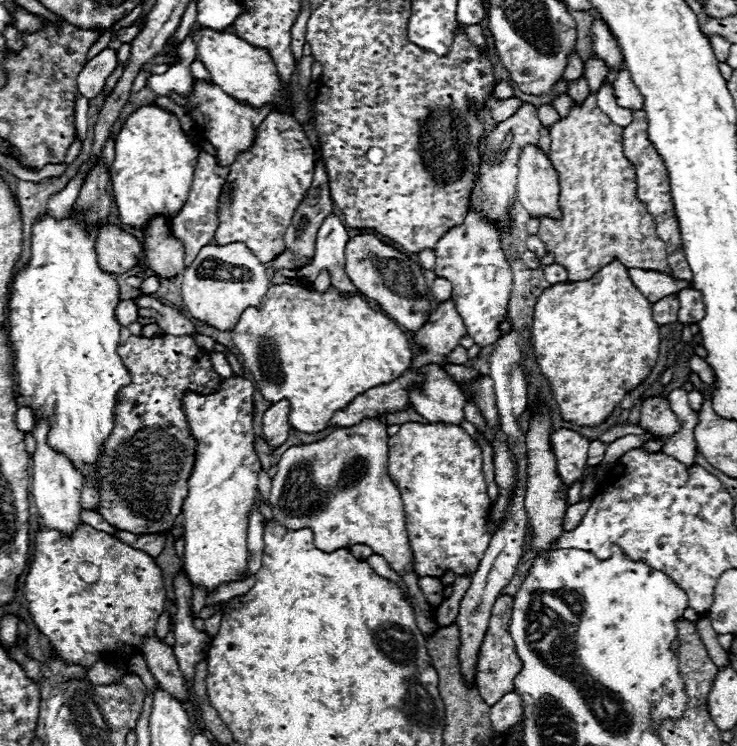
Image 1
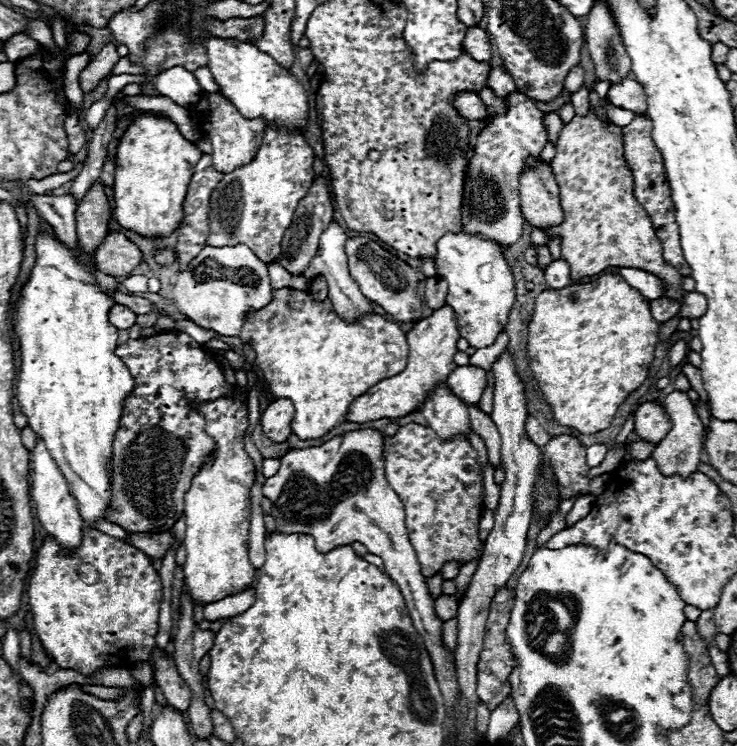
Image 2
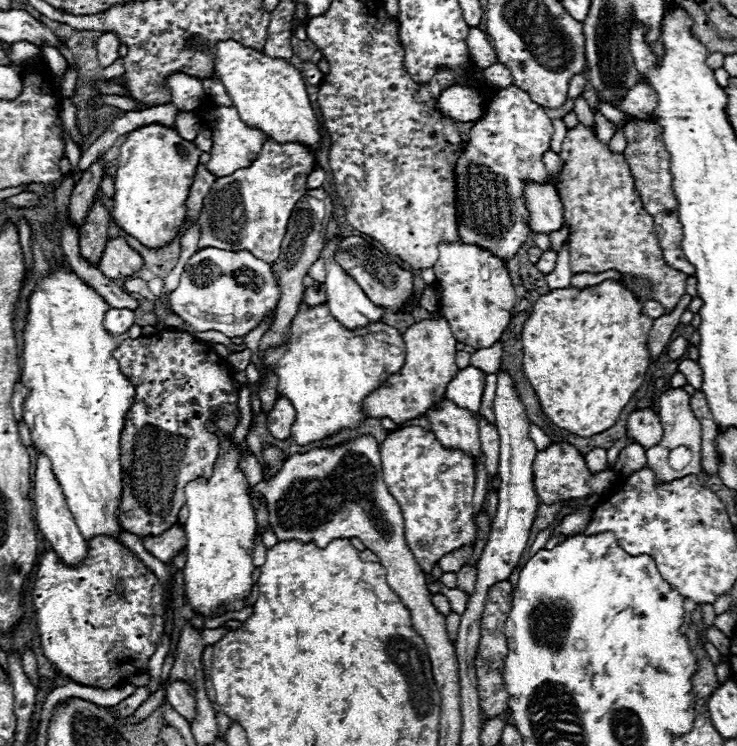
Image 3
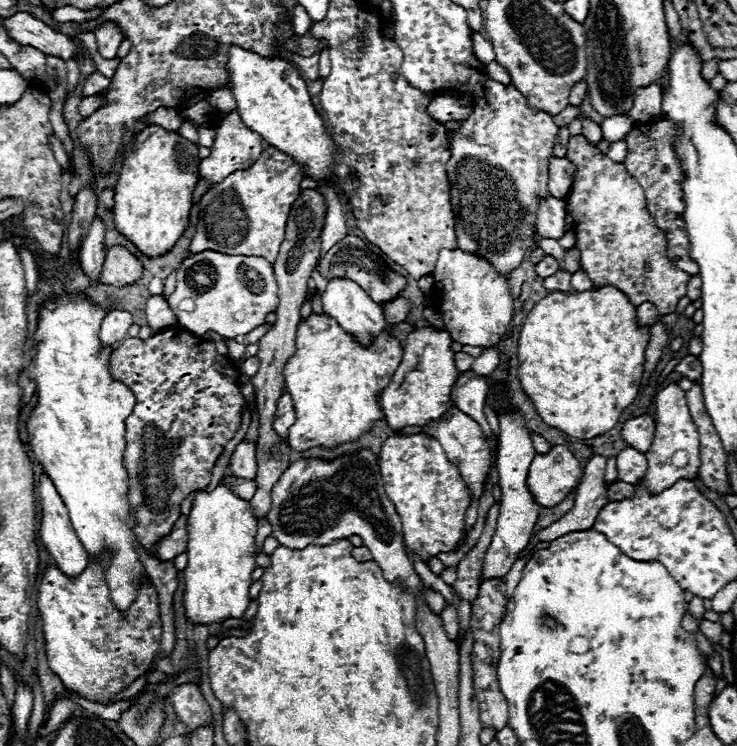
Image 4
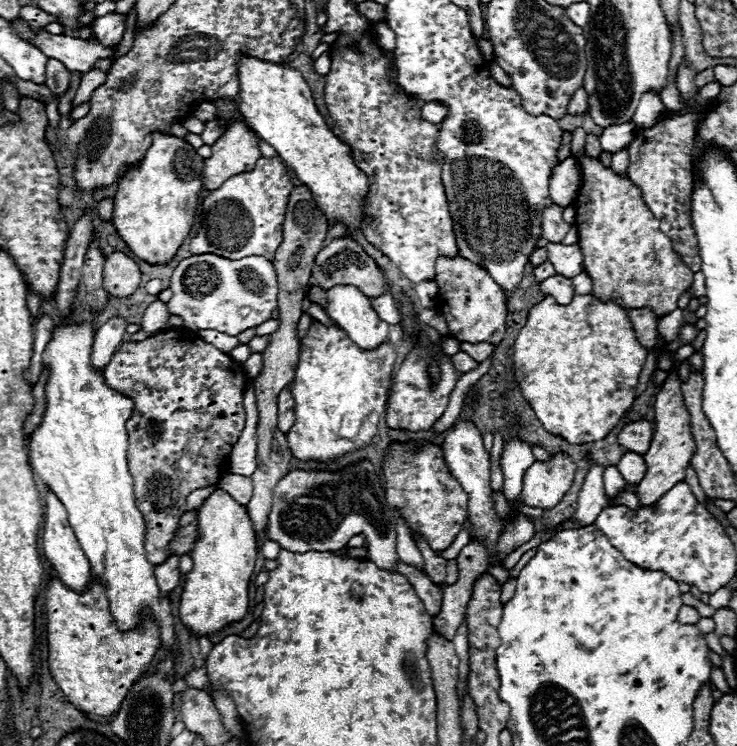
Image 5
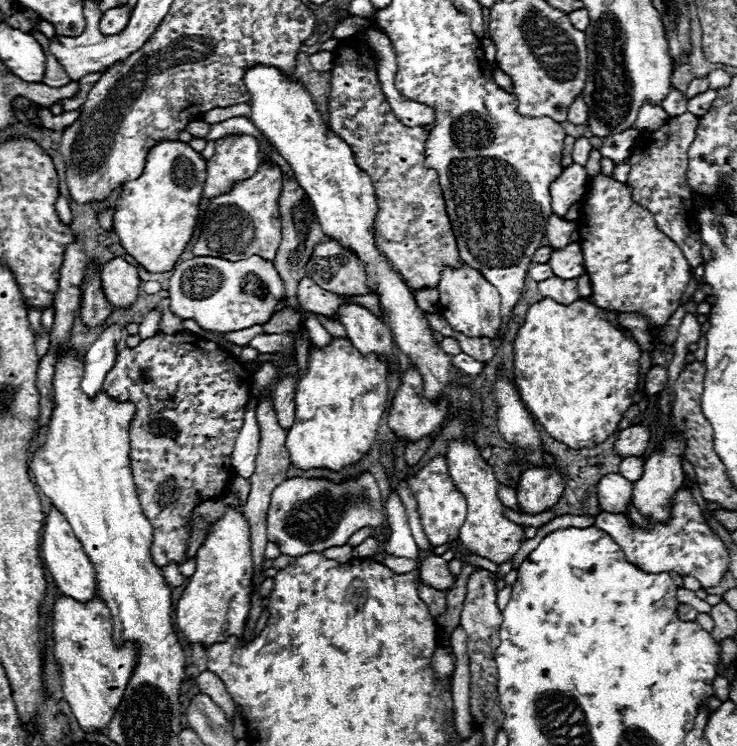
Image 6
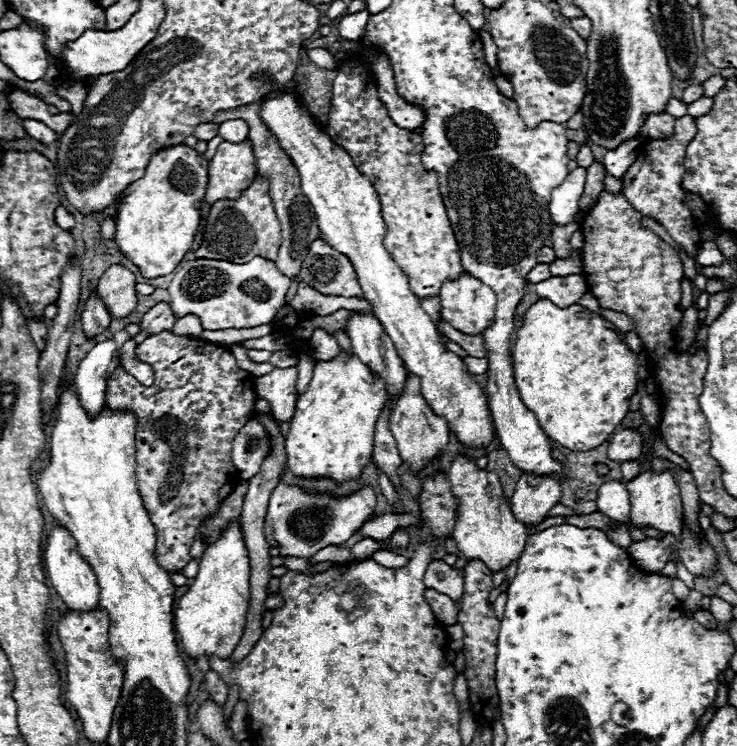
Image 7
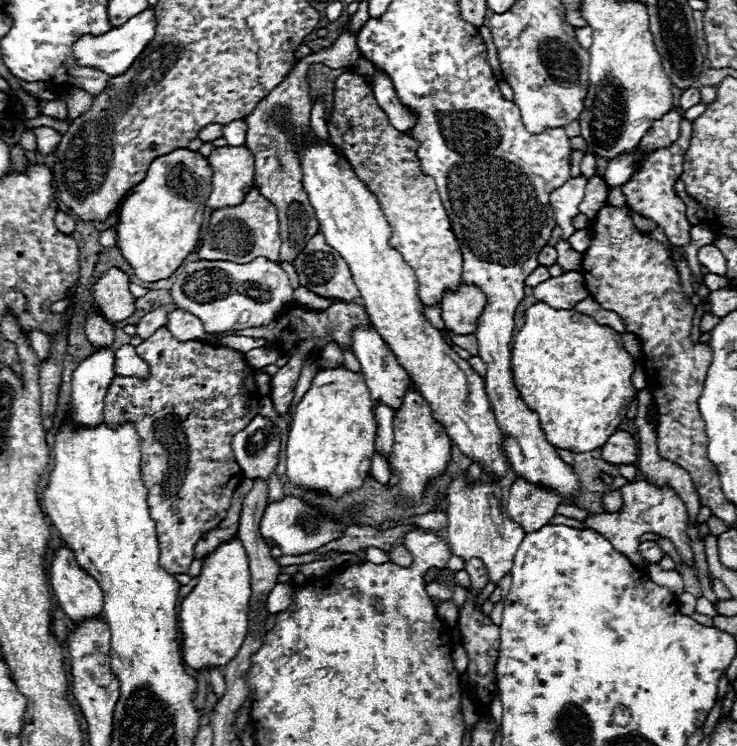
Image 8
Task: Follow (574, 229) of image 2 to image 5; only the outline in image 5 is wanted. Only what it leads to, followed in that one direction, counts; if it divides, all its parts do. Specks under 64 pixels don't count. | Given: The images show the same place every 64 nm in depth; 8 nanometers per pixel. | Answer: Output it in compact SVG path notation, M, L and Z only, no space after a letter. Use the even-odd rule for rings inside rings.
M584 154L584 158L578 164L582 172L582 182L578 188L578 196L572 204L576 208L578 246L584 254L584 272L594 284L592 294L600 300L614 298L626 308L650 306L654 308L658 318L674 312L678 308L678 298L690 288L694 274L674 254L670 238L666 238L666 234L658 228L658 220L644 204L640 188L632 184L628 176L616 174L612 166L604 166L598 158L590 158L588 154Z

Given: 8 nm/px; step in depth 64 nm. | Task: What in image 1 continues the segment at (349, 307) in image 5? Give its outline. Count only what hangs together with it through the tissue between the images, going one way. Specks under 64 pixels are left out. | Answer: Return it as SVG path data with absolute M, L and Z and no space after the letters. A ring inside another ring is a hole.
M328 214L316 234L316 252L314 262L310 266L304 266L298 276L318 276L322 268L330 270L332 274L332 286L340 292L356 294L356 286L350 282L346 270L344 270L344 248L348 242L348 232L344 222L336 214Z

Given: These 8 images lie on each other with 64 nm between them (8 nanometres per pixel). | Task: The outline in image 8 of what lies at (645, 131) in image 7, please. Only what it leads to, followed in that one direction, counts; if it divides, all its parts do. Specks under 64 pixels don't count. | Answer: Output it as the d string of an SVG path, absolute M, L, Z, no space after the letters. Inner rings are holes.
M668 112L660 120L654 120L652 128L644 134L644 140L640 140L638 152L648 152L654 148L670 146L678 138L680 120L682 120L682 116L676 112Z

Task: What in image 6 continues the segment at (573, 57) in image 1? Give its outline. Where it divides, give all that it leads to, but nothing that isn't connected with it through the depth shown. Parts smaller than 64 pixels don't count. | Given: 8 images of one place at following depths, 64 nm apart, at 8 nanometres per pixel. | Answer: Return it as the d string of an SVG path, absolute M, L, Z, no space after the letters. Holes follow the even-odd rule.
M580 94L580 96L570 104L570 108L568 108L568 120L570 120L572 124L584 124L586 118L588 118L588 106L584 104L584 98L582 98L582 94Z

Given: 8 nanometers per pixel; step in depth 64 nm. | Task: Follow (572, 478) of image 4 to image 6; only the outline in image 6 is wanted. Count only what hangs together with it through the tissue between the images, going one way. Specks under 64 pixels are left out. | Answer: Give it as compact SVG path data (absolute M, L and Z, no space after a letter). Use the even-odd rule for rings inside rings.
M558 466L528 468L520 476L516 488L518 504L524 514L540 514L550 510L564 494L566 476Z

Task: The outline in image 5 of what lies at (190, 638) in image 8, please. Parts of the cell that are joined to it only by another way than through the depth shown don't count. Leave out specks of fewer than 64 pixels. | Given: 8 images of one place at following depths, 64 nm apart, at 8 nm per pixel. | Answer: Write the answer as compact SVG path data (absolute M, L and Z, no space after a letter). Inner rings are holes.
M216 490L214 494L210 494L198 508L196 518L198 518L200 536L196 538L190 552L194 568L188 574L184 574L184 592L180 598L180 620L192 632L200 636L212 636L222 626L230 622L238 622L248 614L248 604L250 604L248 588L250 588L250 578L254 574L258 552L256 552L256 542L254 542L254 524L248 516L248 510L246 506L238 504L228 492Z

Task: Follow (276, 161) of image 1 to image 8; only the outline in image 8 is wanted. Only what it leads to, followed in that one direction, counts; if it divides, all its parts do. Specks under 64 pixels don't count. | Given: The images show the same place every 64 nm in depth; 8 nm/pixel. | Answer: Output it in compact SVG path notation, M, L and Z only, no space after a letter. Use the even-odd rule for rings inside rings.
M252 186L244 196L244 202L238 206L226 206L212 212L208 222L208 232L202 240L202 248L198 250L200 260L236 260L236 264L246 264L258 256L268 258L272 262L278 260L280 254L280 228L278 228L278 212L276 208L260 194L258 186Z

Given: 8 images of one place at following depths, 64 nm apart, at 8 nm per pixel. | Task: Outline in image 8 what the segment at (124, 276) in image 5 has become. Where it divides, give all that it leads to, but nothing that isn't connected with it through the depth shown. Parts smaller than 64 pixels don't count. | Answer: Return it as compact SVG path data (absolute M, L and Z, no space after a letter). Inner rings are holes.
M110 268L94 286L94 304L106 320L122 322L136 310L136 298L128 290L130 278L120 268Z

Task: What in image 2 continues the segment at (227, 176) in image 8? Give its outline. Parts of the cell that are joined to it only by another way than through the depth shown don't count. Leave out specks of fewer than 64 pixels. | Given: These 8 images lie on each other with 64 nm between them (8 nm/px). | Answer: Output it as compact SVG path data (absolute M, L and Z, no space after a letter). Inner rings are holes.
M202 92L202 98L196 104L192 104L190 110L200 124L200 130L206 132L206 136L210 138L212 166L218 172L224 172L224 174L232 172L234 168L248 164L254 158L256 150L260 148L262 136L264 136L264 126L266 126L264 120L244 118L238 112L238 108L228 98L224 98L224 94L220 94L220 92Z

